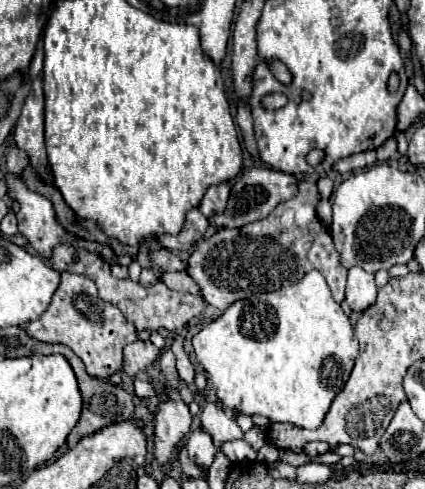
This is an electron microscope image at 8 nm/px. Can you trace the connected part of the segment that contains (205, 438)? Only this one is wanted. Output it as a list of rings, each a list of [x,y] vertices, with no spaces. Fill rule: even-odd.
[[[196,429],[186,437],[186,449],[190,453],[190,457],[202,465],[202,467],[210,467],[216,455],[216,445],[212,443],[212,437],[204,431],[204,429]]]

